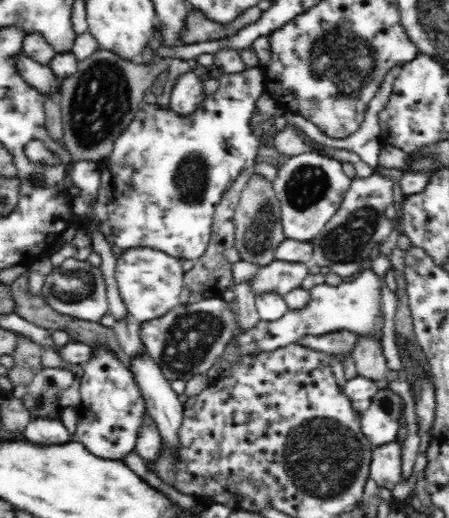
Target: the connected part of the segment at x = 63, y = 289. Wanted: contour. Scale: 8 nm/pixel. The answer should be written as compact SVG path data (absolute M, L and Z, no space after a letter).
M67 259L46 274L40 294L58 311L79 320L100 322L101 317L108 312L106 284L100 267L95 267L86 260Z

